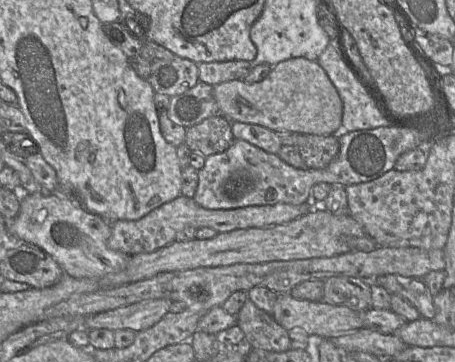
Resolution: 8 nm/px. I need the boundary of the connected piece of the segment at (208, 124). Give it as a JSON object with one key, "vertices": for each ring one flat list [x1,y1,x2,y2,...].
{"vertices":[[217,114,187,128,185,143,191,151,208,157,226,151,234,140,232,122]]}

